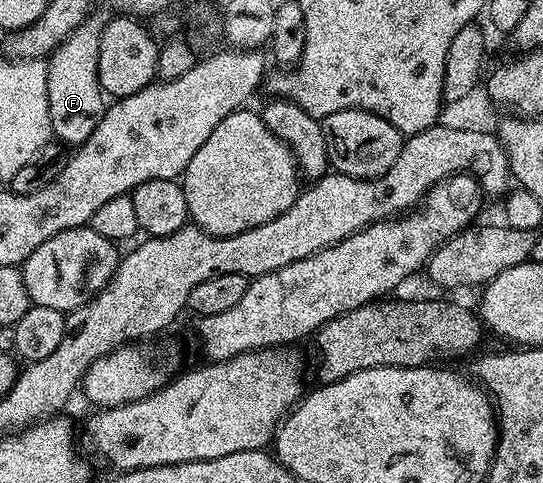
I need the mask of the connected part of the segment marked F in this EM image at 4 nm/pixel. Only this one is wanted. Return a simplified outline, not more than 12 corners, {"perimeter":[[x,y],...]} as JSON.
{"perimeter":[[92,22],[47,59],[52,134],[76,149],[107,106]]}

